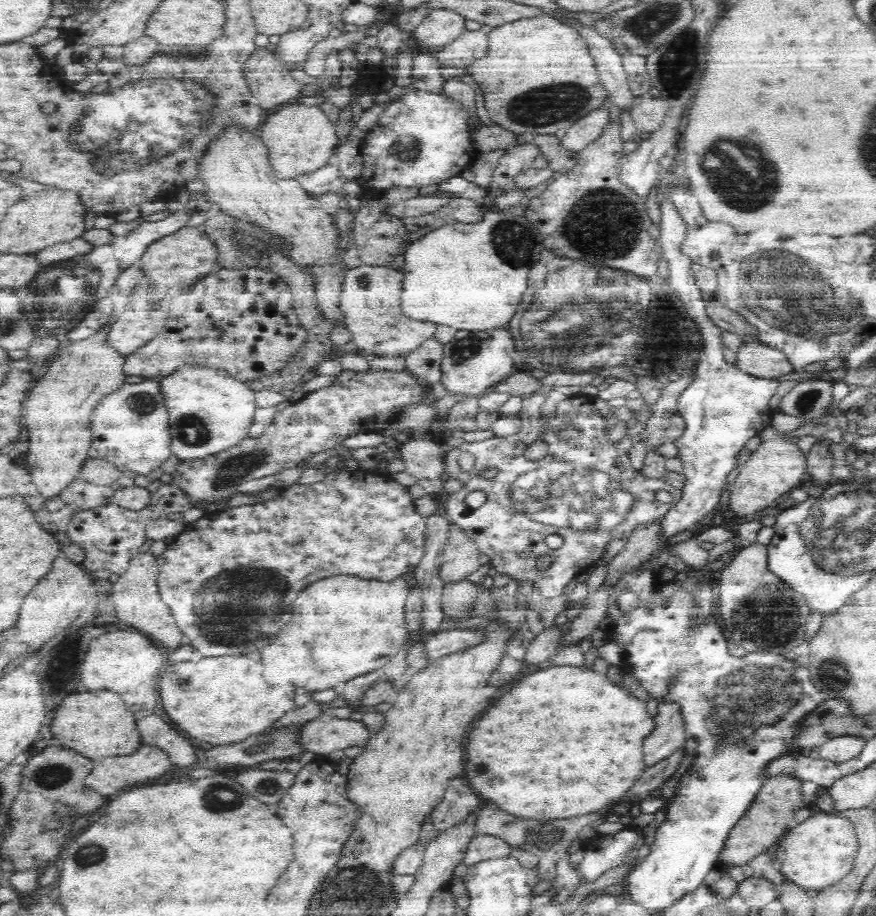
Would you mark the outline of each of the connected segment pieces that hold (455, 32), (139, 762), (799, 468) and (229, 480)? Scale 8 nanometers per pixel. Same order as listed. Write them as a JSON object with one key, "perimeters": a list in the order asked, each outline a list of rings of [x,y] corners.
{"perimeters":[[[[431,8],[428,16],[420,21],[411,35],[419,46],[437,48],[460,36],[466,30],[466,19],[453,8]]],[[[141,744],[130,754],[102,757],[100,764],[95,764],[88,773],[85,783],[103,796],[114,795],[116,790],[160,776],[168,768],[174,768],[174,764],[166,750]]],[[[782,437],[761,442],[750,458],[740,466],[736,479],[728,484],[728,508],[738,516],[762,510],[779,496],[787,496],[790,490],[800,487],[807,478],[807,466],[807,454],[798,443]]],[[[372,367],[364,369],[345,368],[342,372],[331,376],[331,383],[305,395],[294,402],[290,402],[283,410],[275,411],[270,424],[262,434],[253,437],[248,434],[239,443],[225,448],[213,455],[201,459],[183,459],[171,474],[173,483],[184,487],[186,492],[200,501],[216,502],[230,498],[232,492],[237,492],[237,485],[246,480],[257,480],[264,476],[278,475],[280,472],[292,470],[300,466],[312,456],[334,450],[344,440],[354,434],[368,432],[368,434],[382,434],[393,422],[403,422],[401,414],[412,408],[431,408],[430,383],[416,375],[410,369],[404,370],[374,370]]]]}

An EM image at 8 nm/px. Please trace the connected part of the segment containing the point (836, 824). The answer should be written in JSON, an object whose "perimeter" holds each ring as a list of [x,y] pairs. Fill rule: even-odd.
{"perimeter":[[[820,812],[801,824],[794,824],[792,828],[782,835],[775,858],[780,862],[780,869],[785,878],[805,889],[819,889],[842,878],[853,867],[858,850],[858,834],[856,834],[854,825],[842,817]]]}

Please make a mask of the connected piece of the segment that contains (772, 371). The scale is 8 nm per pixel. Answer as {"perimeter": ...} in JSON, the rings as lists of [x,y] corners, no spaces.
{"perimeter":[[[752,339],[745,340],[736,352],[736,366],[763,379],[774,379],[782,374],[790,374],[796,368],[781,349]]]}

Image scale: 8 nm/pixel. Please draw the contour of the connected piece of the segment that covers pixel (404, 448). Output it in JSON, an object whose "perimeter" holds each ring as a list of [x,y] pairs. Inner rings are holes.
{"perimeter":[[[428,435],[407,437],[398,443],[405,471],[410,476],[421,478],[442,478],[443,456],[440,446]]]}

